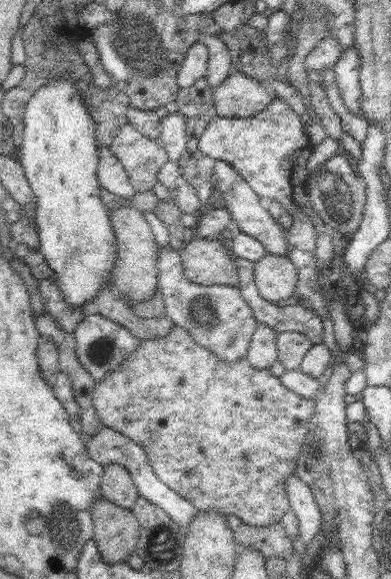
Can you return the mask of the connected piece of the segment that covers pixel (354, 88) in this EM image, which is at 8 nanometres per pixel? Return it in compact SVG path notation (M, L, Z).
M349 46L349 50L339 56L339 60L333 68L333 74L335 74L335 86L341 92L343 104L349 108L351 114L365 118L363 112L359 110L359 98L361 98L359 56L357 56L357 50L353 46Z

